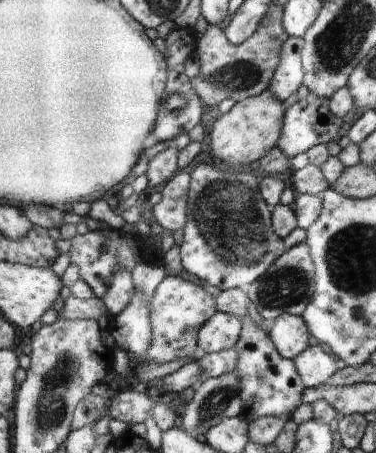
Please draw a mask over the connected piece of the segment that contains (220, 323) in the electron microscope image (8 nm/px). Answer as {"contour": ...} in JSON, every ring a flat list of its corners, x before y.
{"contour":[[219,312,201,330,198,347,200,352,212,354,237,345,244,329,244,319]]}

